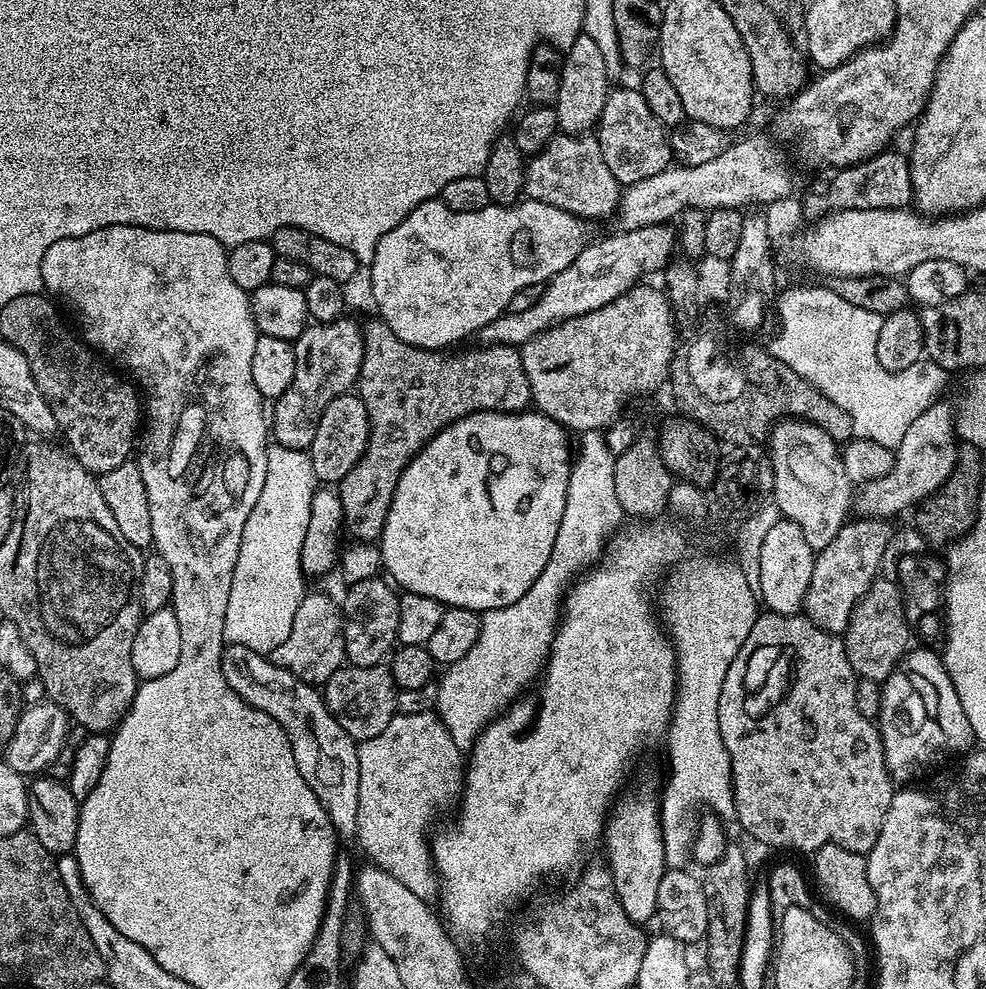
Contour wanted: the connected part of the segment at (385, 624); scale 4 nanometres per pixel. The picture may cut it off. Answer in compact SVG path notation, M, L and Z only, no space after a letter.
M383 577L349 585L342 599L342 617L347 661L358 667L381 663L397 643L399 595Z

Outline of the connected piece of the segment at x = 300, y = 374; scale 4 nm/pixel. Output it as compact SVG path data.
M345 314L339 320L326 322L325 324L309 323L304 332L294 342L296 361L294 362L294 382L286 386L286 394L279 396L274 402L270 412L270 432L275 443L291 448L311 449L316 431L318 430L318 418L320 412L334 402L334 398L345 395L355 385L360 377L360 367L364 357L364 330L361 321L351 320L351 315Z

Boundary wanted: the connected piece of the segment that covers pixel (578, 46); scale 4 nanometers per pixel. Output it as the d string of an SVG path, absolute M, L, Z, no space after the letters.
M583 34L574 38L574 42L563 53L563 58L562 78L554 105L559 131L564 134L591 133L600 123L602 106L606 106L610 91L606 62L602 60L601 51L593 39Z

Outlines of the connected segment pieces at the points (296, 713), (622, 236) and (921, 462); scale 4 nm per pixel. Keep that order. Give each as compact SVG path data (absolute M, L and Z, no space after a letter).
M228 644L222 658L222 678L250 706L270 714L290 742L298 772L322 802L322 808L331 818L337 837L356 840L358 816L359 775L358 744L329 712L323 693L292 672L276 665L265 653L255 652L246 646Z
M668 224L642 226L638 230L630 230L629 232L620 230L617 233L617 236L604 236L601 240L593 239L589 242L580 251L578 258L574 258L574 262L570 262L570 266L566 266L566 270L562 270L543 285L534 306L521 312L504 312L498 318L494 318L494 322L482 326L478 333L479 343L484 346L505 344L511 348L520 348L526 342L530 342L530 338L542 334L547 328L553 328L563 320L578 318L582 314L590 314L590 310L598 310L602 306L606 306L606 302L614 302L614 298L621 296L628 288L641 283L647 277L644 276L647 272L657 271L656 273L659 273L667 268L678 248L677 229Z
M937 399L928 409L924 410L918 418L914 419L910 428L904 434L902 442L894 450L895 464L893 468L884 477L876 480L861 483L854 492L854 512L860 518L893 518L898 512L904 512L908 507L919 505L928 499L940 489L950 478L950 474L956 465L956 459L962 454L962 448L956 445L958 441L958 416L945 401L946 399Z

